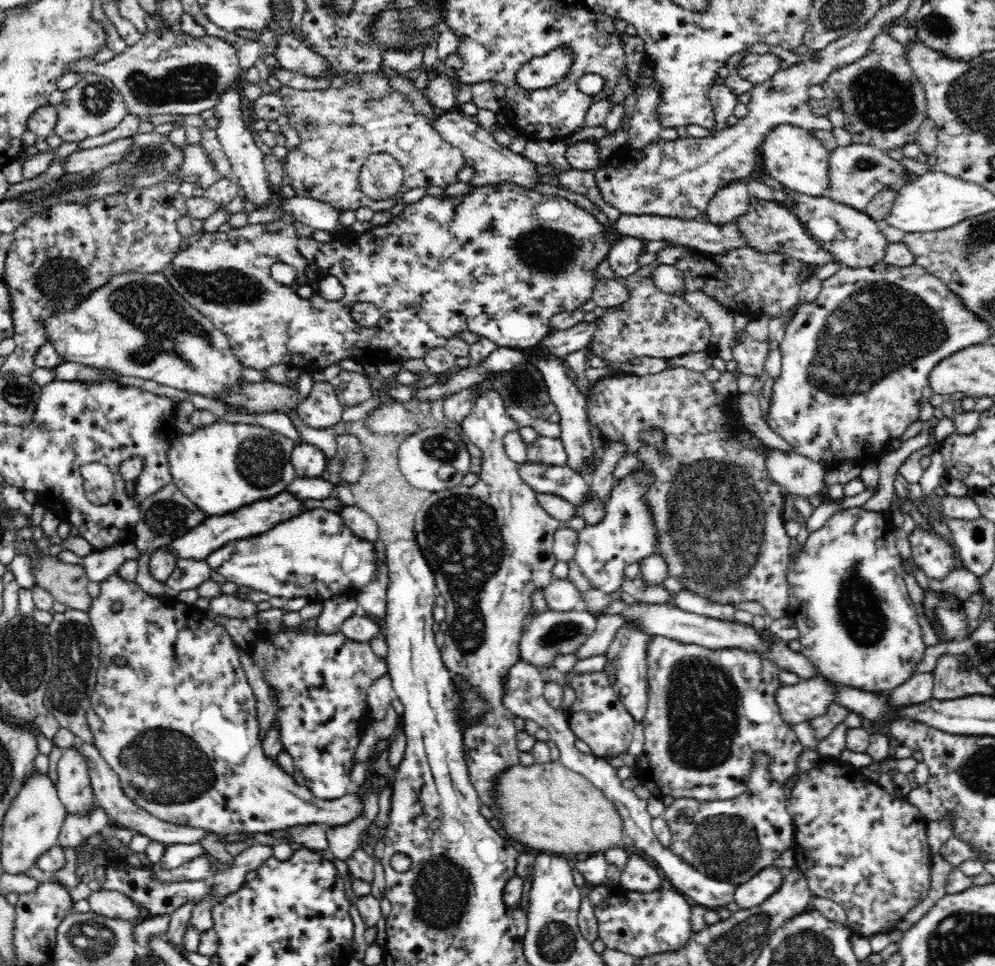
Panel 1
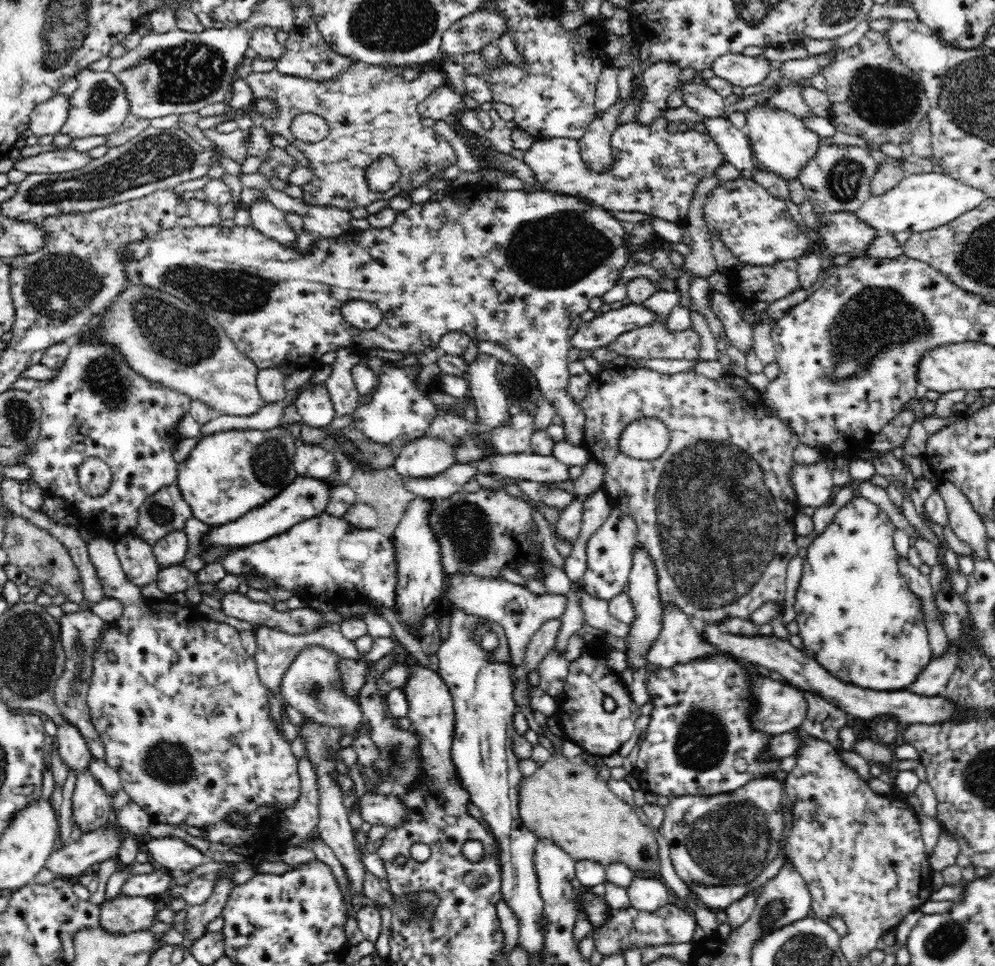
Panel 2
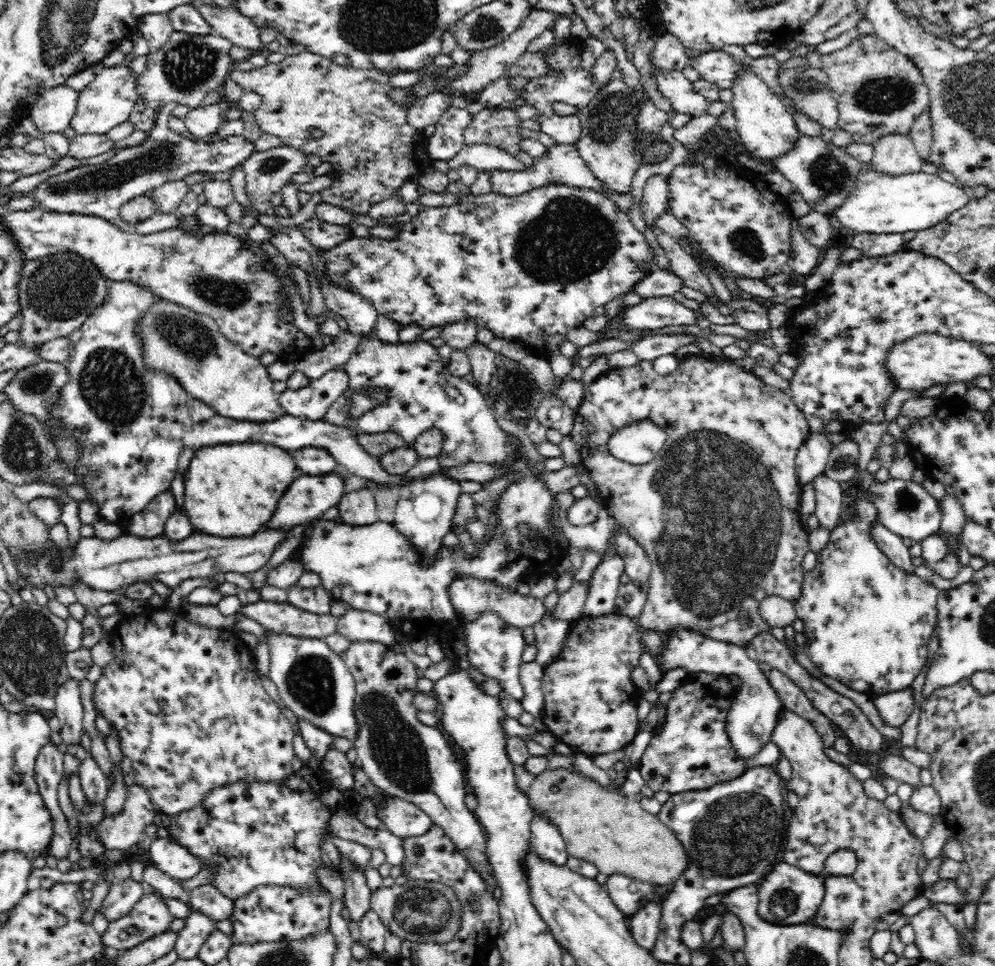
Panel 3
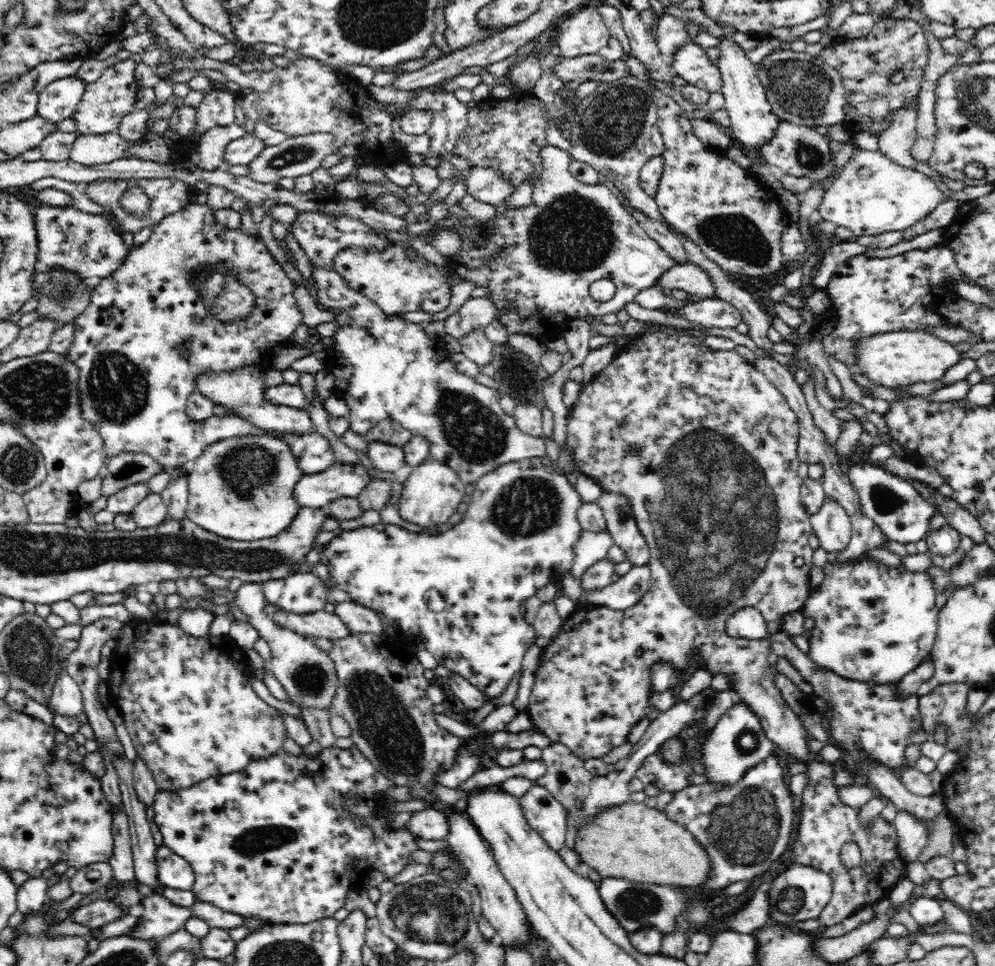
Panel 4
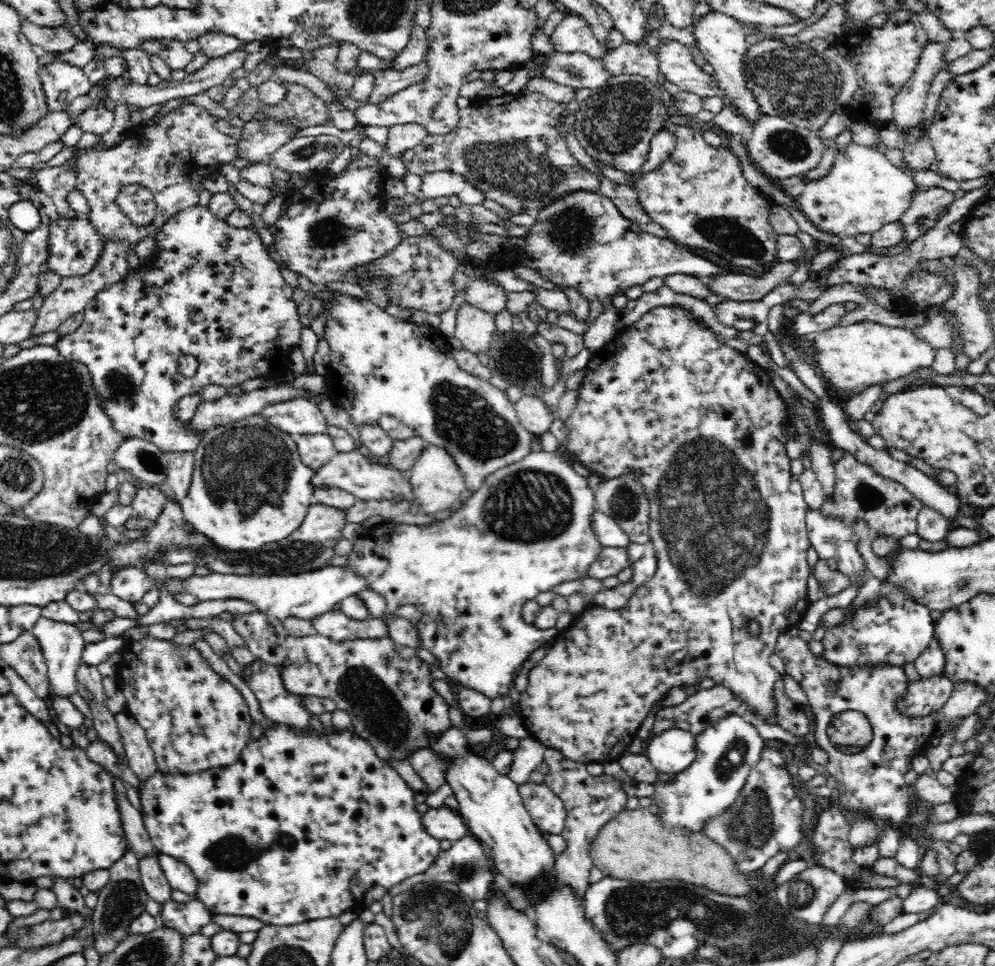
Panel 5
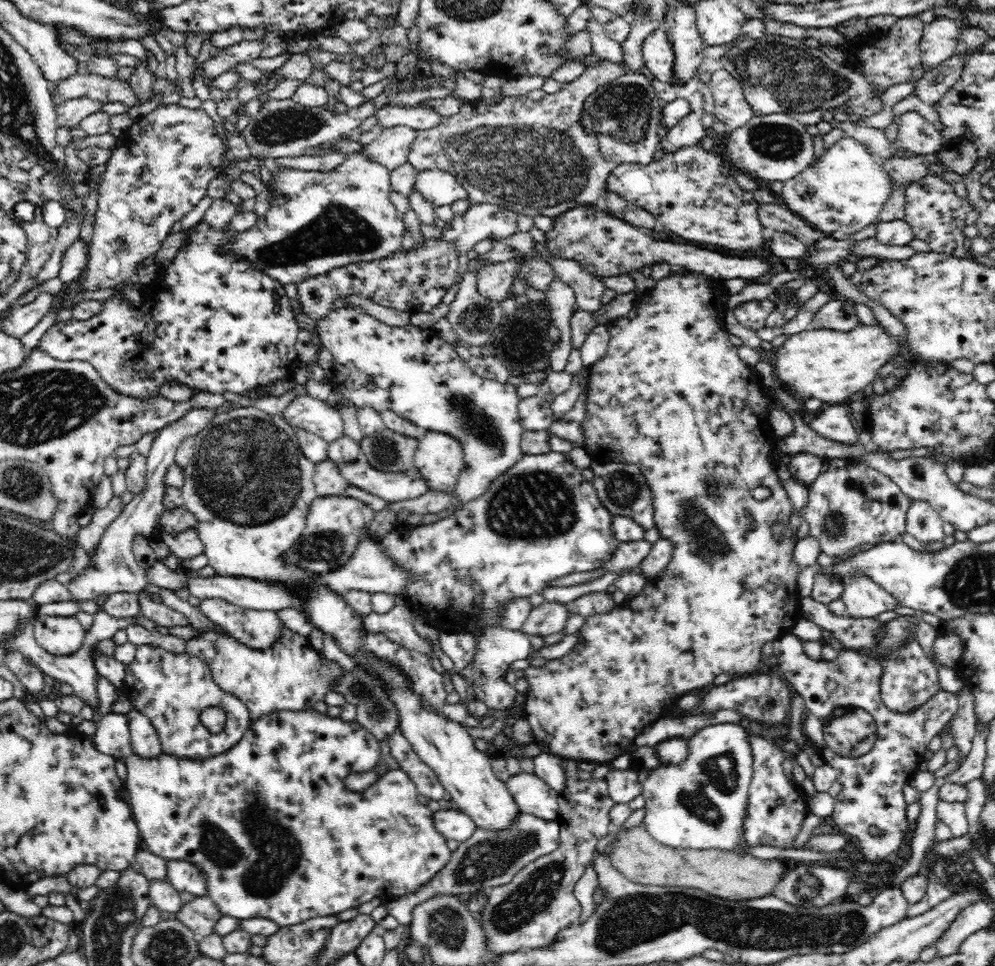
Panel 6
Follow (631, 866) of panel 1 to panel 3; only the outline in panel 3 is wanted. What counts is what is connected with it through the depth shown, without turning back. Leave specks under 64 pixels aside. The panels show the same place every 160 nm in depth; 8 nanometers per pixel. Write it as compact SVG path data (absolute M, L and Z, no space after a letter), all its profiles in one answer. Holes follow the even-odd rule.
M657 904L644 905L642 910L638 910L630 918L630 929L635 941L646 950L654 948L658 933L659 922L661 919L661 906Z

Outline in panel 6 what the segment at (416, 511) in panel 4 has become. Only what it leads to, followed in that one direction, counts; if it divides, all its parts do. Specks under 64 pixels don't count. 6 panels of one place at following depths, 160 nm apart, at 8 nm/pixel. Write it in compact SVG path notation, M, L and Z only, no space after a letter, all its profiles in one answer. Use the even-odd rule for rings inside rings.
M428 430L425 432L425 436L418 440L413 464L421 470L421 475L426 479L430 489L453 492L456 482L458 482L458 476L464 473L465 454L462 443L450 434Z

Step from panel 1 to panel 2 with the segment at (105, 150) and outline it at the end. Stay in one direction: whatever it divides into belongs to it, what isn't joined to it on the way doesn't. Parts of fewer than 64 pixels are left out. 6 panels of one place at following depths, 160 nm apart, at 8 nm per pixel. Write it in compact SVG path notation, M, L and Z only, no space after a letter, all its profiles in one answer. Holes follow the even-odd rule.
M59 146L54 152L42 152L36 156L18 158L13 161L13 169L30 174L63 174L80 170L90 162L85 153L80 154L73 148Z

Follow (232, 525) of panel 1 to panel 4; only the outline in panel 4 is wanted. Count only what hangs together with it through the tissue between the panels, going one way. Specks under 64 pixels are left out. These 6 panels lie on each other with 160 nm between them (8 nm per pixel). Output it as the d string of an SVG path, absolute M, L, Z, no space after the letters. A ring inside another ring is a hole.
M334 462L324 472L302 475L293 495L302 507L326 508L336 498L357 498L374 479L360 462Z

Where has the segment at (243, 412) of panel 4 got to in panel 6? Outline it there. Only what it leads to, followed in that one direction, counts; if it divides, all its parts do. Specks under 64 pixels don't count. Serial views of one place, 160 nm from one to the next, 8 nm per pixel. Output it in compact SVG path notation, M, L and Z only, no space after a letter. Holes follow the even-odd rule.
M307 394L298 395L281 415L293 428L304 429L328 444L346 435L338 409Z

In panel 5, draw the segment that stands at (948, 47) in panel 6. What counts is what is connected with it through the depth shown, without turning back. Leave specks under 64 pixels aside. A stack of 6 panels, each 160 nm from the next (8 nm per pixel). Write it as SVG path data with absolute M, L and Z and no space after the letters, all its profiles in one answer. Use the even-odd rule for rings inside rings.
M929 40L914 68L910 80L893 100L893 122L901 132L916 126L924 118L926 96L934 77L945 68L946 43Z

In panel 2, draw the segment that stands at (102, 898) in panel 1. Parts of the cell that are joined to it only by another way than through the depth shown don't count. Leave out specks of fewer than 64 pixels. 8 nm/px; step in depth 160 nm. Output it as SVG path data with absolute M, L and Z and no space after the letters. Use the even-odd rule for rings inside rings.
M118 895L110 903L101 906L101 928L106 933L127 935L131 932L150 931L158 920L156 898L133 897L123 898Z

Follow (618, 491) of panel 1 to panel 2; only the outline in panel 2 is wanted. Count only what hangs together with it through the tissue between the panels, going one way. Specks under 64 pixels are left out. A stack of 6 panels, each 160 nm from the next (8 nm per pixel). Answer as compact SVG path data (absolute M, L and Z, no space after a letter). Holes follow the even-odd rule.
M618 508L610 511L604 524L591 534L587 542L587 567L580 583L588 597L608 601L624 592L632 564L632 548L639 546L636 541L636 523L632 517Z

